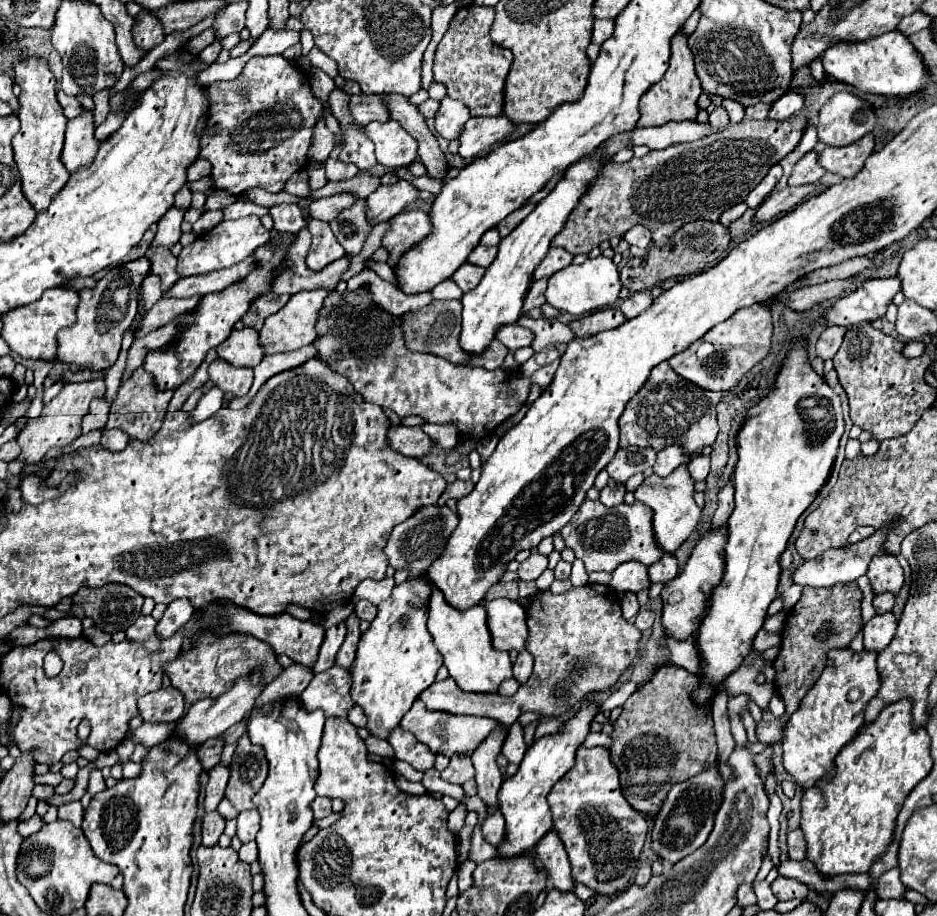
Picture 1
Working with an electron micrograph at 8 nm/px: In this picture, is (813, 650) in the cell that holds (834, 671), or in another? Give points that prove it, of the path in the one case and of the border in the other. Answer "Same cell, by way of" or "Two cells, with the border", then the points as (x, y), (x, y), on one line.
Two cells, with the border (786, 717), (793, 715), (798, 710), (804, 695), (808, 693), (814, 686), (814, 683), (820, 678), (826, 664), (828, 651), (848, 646)

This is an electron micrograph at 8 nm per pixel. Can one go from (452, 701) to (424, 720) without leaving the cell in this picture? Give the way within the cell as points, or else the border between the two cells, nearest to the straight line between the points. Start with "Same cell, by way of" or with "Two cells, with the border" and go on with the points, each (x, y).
Two cells, with the border (417, 700), (423, 702), (425, 708), (429, 709), (430, 711), (441, 711), (446, 713), (452, 713), (452, 715), (485, 717), (497, 721), (497, 724)

